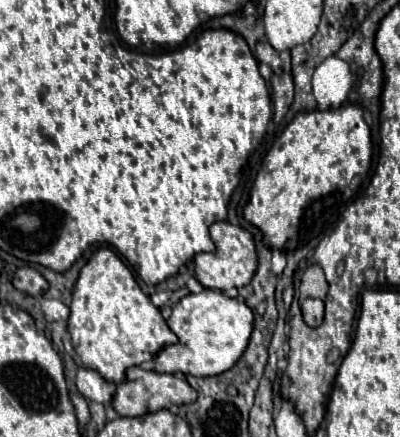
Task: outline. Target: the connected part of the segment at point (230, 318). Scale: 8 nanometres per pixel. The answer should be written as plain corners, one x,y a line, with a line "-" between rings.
202,290
200,294
184,296
174,308
168,318
168,326
176,332
178,342
172,346
162,348
154,358
156,372
182,372
192,376
216,376
242,356
250,332
252,332
252,312
250,308
238,298
226,298
218,290

